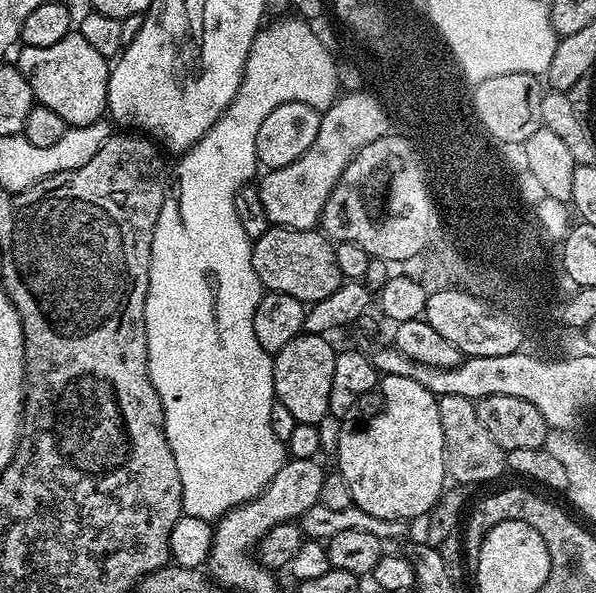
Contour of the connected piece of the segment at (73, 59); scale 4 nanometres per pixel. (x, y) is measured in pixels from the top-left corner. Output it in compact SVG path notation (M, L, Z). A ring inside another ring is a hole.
M72 32L65 36L65 40L57 40L57 44L48 44L46 48L23 46L20 51L17 65L21 76L25 76L25 80L29 80L29 88L33 88L36 103L45 108L53 108L53 112L57 112L57 116L61 116L61 120L65 120L68 127L93 124L108 113L107 89L111 75L109 59L93 49L86 42L85 36Z

